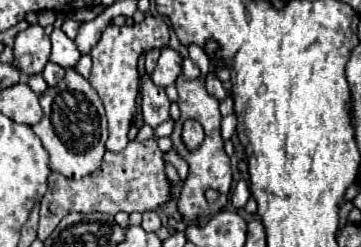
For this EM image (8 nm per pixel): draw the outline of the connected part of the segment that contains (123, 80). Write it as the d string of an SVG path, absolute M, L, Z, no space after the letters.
M144 17L142 23L136 25L122 25L112 27L108 25L100 37L100 41L92 47L90 57L94 61L90 73L90 85L100 95L106 117L108 117L108 131L110 137L106 141L108 151L122 151L128 145L128 131L132 127L132 119L136 113L136 99L138 99L138 61L144 53L152 49L164 49L170 41L170 25L162 17Z

